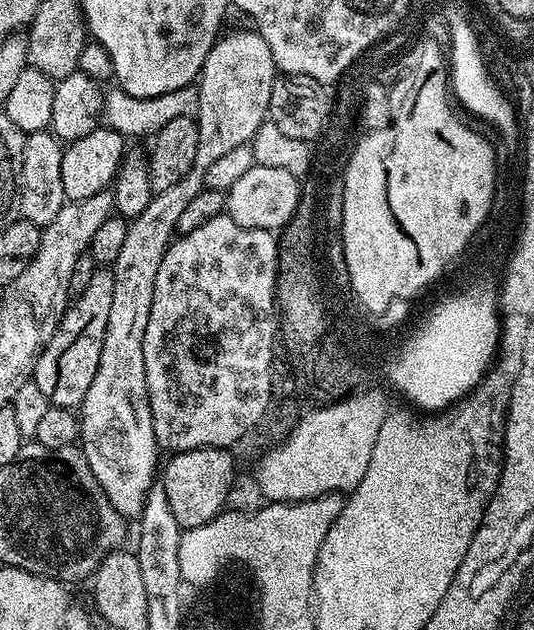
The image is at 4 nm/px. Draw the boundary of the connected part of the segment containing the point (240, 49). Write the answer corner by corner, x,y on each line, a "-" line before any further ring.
255,29
236,30
233,34
225,33
212,45
206,56
204,66
200,69
200,77
196,91
198,92
198,112
194,116
198,128
198,152
194,155
194,164
178,184
171,188
153,193
150,204
137,218
128,222
126,241
118,251
118,260
110,269
114,276
114,301
110,303
110,320
106,320
106,336
102,340
102,356
98,356
98,372
94,372
94,380
86,391
83,402
78,407
80,420
79,445
90,464
90,472
102,484
102,492
118,508
123,518
139,519
142,508
146,504
146,496
158,478
158,447
154,436
152,413
148,403
146,388
146,364
142,360
142,336
146,336
146,323
150,320
150,300
154,300
154,280
158,277
158,268
162,264
162,256
168,251
176,234
178,216
198,192
206,189
204,177
210,168
226,152
239,146
249,145
258,128
268,118
270,104
270,88
278,76
274,60
270,56
270,48
266,40

